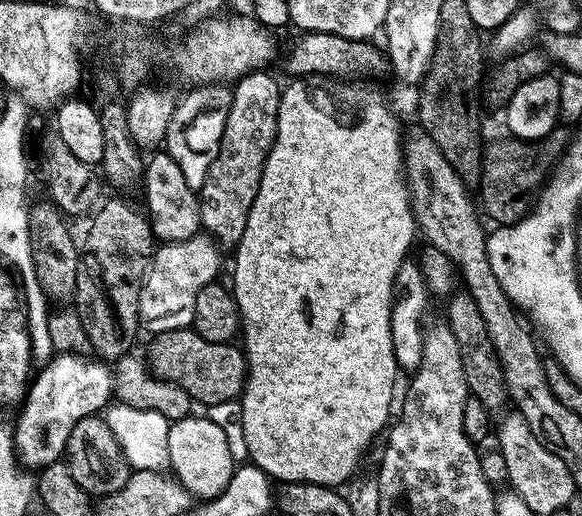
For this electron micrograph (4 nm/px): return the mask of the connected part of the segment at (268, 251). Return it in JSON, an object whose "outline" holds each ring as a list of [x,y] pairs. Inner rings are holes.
{"outline":[[[294,79],[289,82],[291,85],[281,90],[278,98],[278,122],[276,123],[276,135],[274,136],[274,145],[270,149],[268,159],[264,163],[264,171],[260,175],[260,187],[256,191],[256,199],[252,203],[252,211],[248,211],[248,223],[244,227],[244,235],[238,240],[234,253],[234,285],[232,292],[238,311],[242,315],[242,327],[240,330],[241,340],[246,340],[244,352],[246,355],[246,364],[248,366],[248,376],[246,387],[242,390],[240,402],[243,407],[243,427],[244,443],[249,460],[253,464],[265,471],[267,476],[275,482],[290,481],[300,485],[328,485],[331,487],[342,487],[342,484],[349,479],[354,468],[358,465],[358,460],[362,457],[362,452],[366,449],[366,444],[377,435],[378,432],[387,428],[390,417],[390,404],[394,401],[394,384],[398,381],[400,370],[396,363],[396,355],[392,351],[392,323],[390,322],[390,305],[394,302],[394,276],[396,271],[400,271],[400,263],[407,260],[410,244],[416,237],[416,222],[414,219],[414,208],[410,205],[410,187],[406,180],[404,172],[404,136],[398,130],[398,121],[394,118],[394,113],[388,106],[382,102],[382,93],[374,86],[374,83],[342,83],[338,90],[335,91],[334,97],[310,97],[311,82],[306,79]],[[338,105],[346,113],[338,113]]]}

